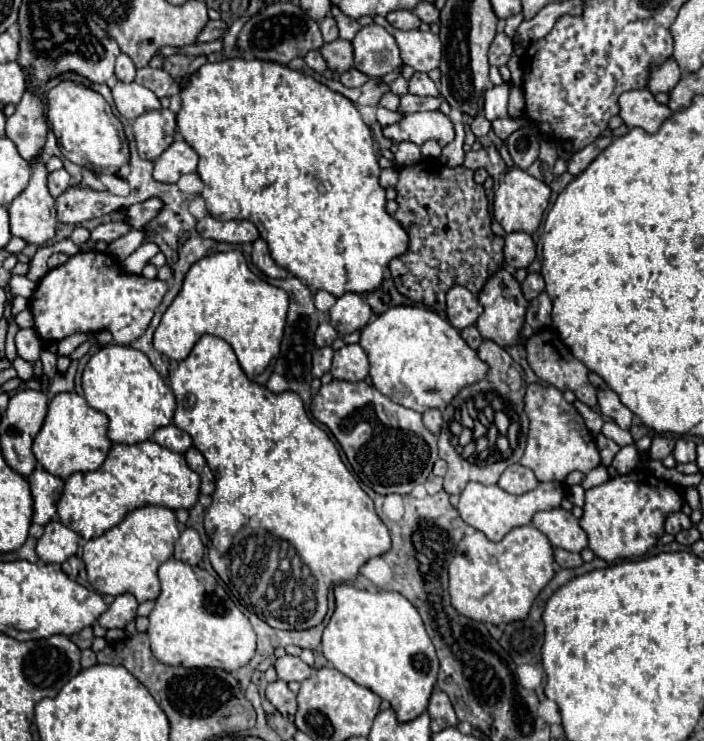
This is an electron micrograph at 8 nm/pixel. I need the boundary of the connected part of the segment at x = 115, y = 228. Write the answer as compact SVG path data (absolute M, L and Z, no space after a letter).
M117 221L117 223L107 223L107 225L99 225L91 231L91 239L87 243L83 243L79 249L81 251L93 251L97 241L105 241L105 243L113 243L115 239L123 237L125 233L129 233L129 225L125 225L123 221Z

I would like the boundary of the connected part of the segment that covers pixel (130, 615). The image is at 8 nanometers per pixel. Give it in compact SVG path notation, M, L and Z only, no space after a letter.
M123 593L119 597L115 597L115 601L109 605L109 609L97 619L97 623L103 629L111 629L111 627L119 627L123 629L129 621L135 619L135 611L137 611L137 599L131 593Z

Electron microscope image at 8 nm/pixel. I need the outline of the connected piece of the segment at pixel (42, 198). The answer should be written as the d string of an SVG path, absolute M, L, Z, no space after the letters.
M37 155L31 161L31 181L27 185L27 189L17 195L13 199L13 203L9 205L9 215L11 215L11 233L15 237L25 239L27 243L37 243L37 245L45 245L45 241L51 241L55 237L55 229L57 229L57 215L55 215L55 199L47 189L47 177L49 171L45 167L45 159L43 155Z

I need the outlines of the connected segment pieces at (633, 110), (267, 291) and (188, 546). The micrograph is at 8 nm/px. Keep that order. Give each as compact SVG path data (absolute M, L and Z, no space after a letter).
M647 89L623 93L619 97L619 107L619 117L629 129L641 127L647 133L659 131L661 123L671 115L669 107L657 103Z
M241 251L215 253L191 265L183 279L179 295L167 307L159 327L155 329L153 345L169 359L181 361L189 355L199 337L207 333L221 337L233 347L239 365L247 373L247 377L259 385L265 385L269 375L261 373L265 373L271 367L273 359L279 355L287 305L287 293L259 279L247 267Z
M191 527L183 529L179 543L181 543L181 547L183 547L183 557L181 557L181 561L185 561L185 563L189 563L189 565L201 563L201 559L203 559L203 555L205 555L205 547L203 547L201 537L199 537L199 533L197 533L195 529L191 529Z

